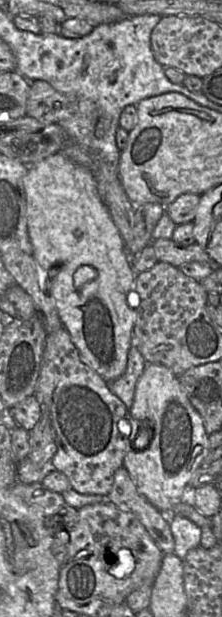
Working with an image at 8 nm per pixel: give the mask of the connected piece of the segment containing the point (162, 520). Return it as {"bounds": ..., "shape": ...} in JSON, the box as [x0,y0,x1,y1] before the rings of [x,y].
{"bounds":[107,466,175,555],"shape":[[[123,466],[114,473],[114,481],[107,501],[124,512],[134,514],[164,555],[174,553],[175,541],[168,516],[137,491],[135,483]]]}

